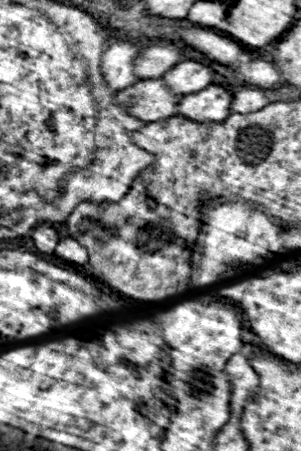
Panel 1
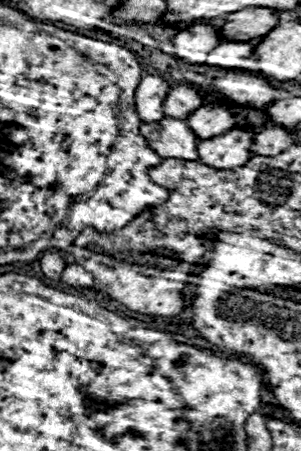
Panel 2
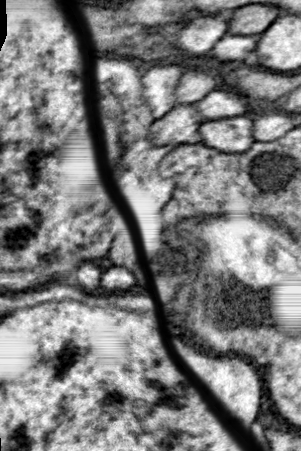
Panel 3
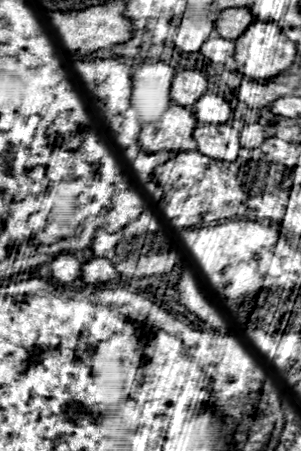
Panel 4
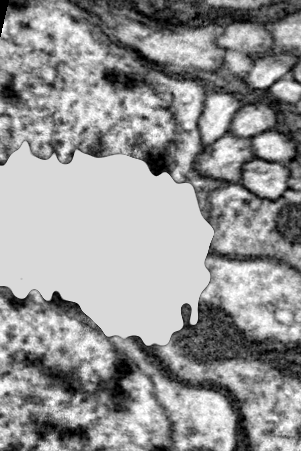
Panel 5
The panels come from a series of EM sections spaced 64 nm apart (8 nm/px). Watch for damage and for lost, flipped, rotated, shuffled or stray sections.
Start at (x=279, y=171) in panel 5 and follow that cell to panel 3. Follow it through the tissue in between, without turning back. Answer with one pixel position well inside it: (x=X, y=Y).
(x=229, y=135)

